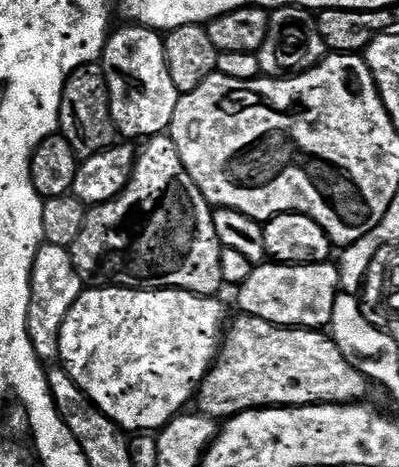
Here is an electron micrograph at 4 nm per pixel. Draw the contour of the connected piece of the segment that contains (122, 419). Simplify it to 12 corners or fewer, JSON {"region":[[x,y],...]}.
{"region":[[82,289],[59,362],[125,432],[194,401],[217,296]]}

